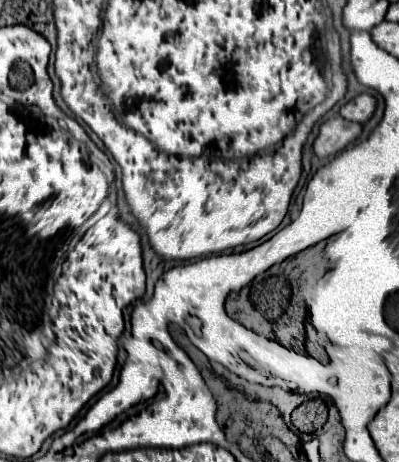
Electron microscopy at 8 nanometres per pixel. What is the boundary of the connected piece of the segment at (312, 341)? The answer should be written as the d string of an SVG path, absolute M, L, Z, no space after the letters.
M306 329L306 351L310 357L318 359L320 363L328 363L328 355L322 347L322 341L320 341L320 335L316 329Z

